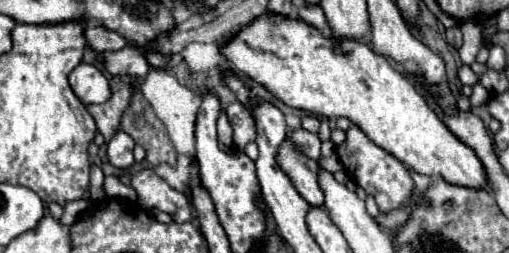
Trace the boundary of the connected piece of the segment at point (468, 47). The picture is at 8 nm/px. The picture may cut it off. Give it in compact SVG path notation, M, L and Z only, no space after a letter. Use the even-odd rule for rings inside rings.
M464 21L464 25L460 27L460 31L462 31L462 47L460 47L460 61L464 63L464 65L472 65L474 63L474 59L476 59L476 55L478 55L478 51L480 51L480 47L482 47L482 27L476 23L476 21Z

